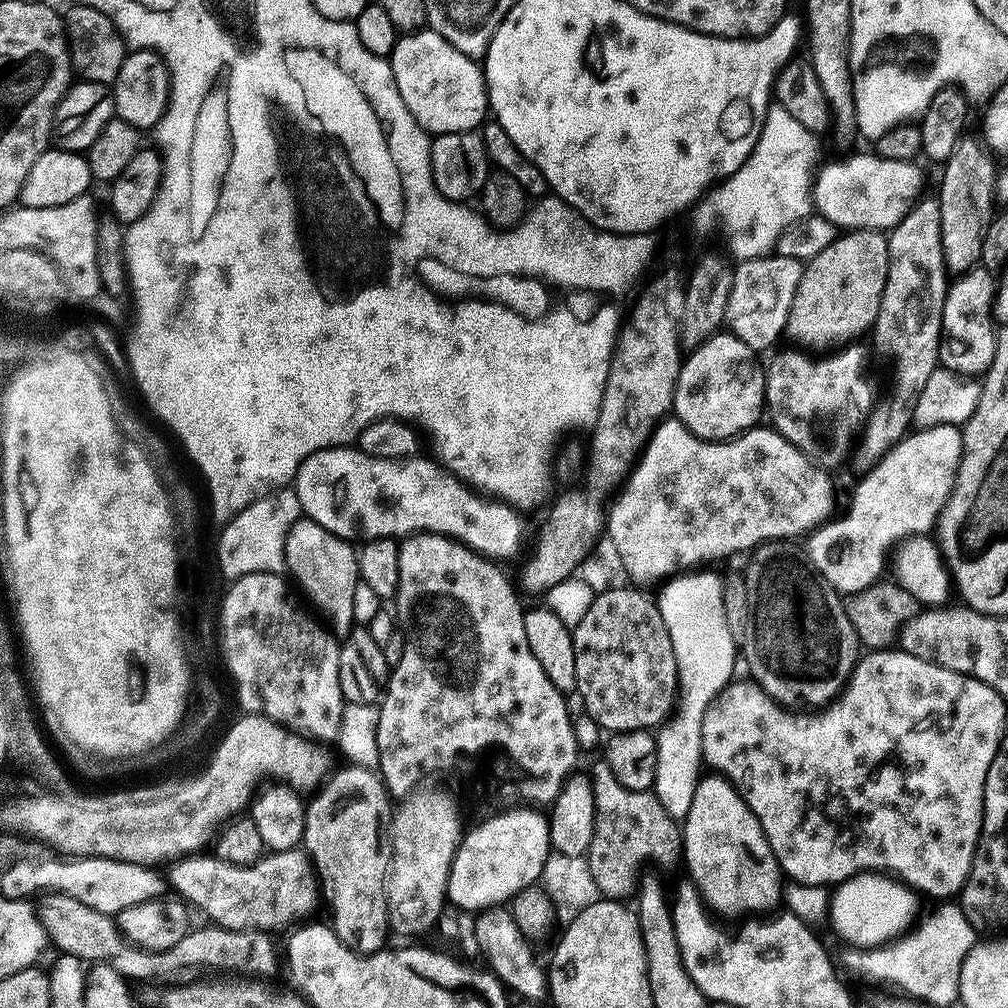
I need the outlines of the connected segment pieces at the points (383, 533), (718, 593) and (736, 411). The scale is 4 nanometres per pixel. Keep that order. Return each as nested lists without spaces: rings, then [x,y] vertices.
[[[356,446],[323,448],[301,462],[296,472],[294,491],[300,499],[303,515],[307,519],[318,522],[326,530],[344,537],[349,542],[403,538],[420,532],[436,532],[439,536],[450,536],[459,540],[460,543],[467,544],[472,551],[489,558],[512,556],[519,550],[521,513],[517,509],[499,499],[485,498],[465,481],[452,475],[435,459],[420,459],[374,458],[361,452]]]
[[[688,570],[676,574],[667,581],[668,585],[661,590],[660,596],[655,597],[656,605],[660,608],[662,618],[666,622],[666,630],[670,634],[670,642],[674,642],[676,662],[680,666],[680,687],[678,689],[678,709],[675,716],[655,733],[656,749],[659,752],[656,767],[656,782],[654,794],[658,802],[670,814],[674,821],[683,821],[690,810],[690,802],[694,802],[694,790],[702,779],[702,722],[706,710],[712,704],[712,699],[728,684],[733,683],[732,671],[738,660],[738,640],[732,637],[732,628],[728,625],[728,608],[724,605],[724,584],[708,570]]]
[[[728,330],[717,332],[699,348],[691,349],[680,365],[674,401],[675,419],[700,439],[713,442],[727,441],[757,427],[766,405],[765,369],[761,365],[759,368],[756,360],[757,353]]]

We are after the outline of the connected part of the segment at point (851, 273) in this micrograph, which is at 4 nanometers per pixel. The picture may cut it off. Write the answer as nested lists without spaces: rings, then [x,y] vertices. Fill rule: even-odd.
[[[853,228],[845,231],[843,234],[837,235],[834,242],[830,242],[830,246],[826,246],[826,250],[822,250],[822,254],[818,254],[813,260],[807,263],[804,274],[802,276],[802,282],[798,288],[798,294],[794,300],[794,306],[790,310],[790,318],[788,319],[788,326],[786,329],[787,335],[793,336],[798,340],[799,345],[808,346],[804,344],[836,344],[841,342],[851,341],[853,338],[858,338],[862,332],[868,328],[871,329],[876,323],[878,318],[878,310],[882,306],[882,294],[886,290],[886,274],[888,273],[888,237],[881,229],[878,228]]]

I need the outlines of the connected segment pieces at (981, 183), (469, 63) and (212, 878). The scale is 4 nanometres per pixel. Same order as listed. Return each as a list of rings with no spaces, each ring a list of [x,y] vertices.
[[[971,134],[961,136],[959,142],[954,146],[950,158],[943,161],[942,164],[944,173],[940,176],[940,193],[938,193],[940,217],[942,218],[942,250],[944,251],[945,269],[952,274],[963,274],[968,269],[980,264],[982,242],[998,212],[998,207],[996,208],[997,157],[993,155],[987,144],[981,142],[977,137],[976,140]]]
[[[431,30],[401,35],[390,63],[398,94],[402,94],[402,102],[406,102],[406,110],[414,114],[418,126],[422,126],[425,132],[437,137],[451,132],[470,132],[485,123],[490,105],[481,65],[446,42],[446,38]]]
[[[300,850],[290,852],[269,851],[252,864],[231,864],[220,860],[215,854],[189,854],[173,859],[172,869],[166,872],[166,880],[177,897],[183,898],[193,909],[198,908],[209,916],[217,928],[242,930],[243,932],[275,933],[275,928],[287,929],[307,912],[312,912],[318,904],[318,882],[305,853]]]

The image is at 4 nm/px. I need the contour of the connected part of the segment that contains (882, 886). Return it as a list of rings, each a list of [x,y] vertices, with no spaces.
[[[861,873],[835,885],[830,914],[839,934],[850,944],[870,950],[907,931],[916,914],[917,893],[887,874]]]

